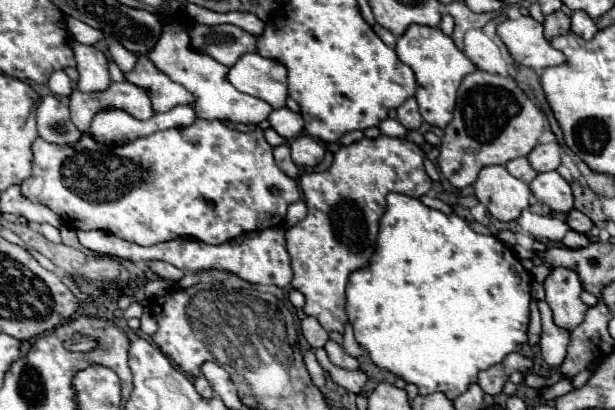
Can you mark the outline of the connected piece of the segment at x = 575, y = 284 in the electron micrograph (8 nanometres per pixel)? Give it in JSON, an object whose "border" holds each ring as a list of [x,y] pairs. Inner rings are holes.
{"border":[[[553,268],[545,280],[545,294],[547,304],[553,310],[553,318],[557,326],[573,330],[577,324],[583,322],[587,312],[587,304],[581,302],[581,282],[577,274],[569,268]]]}

